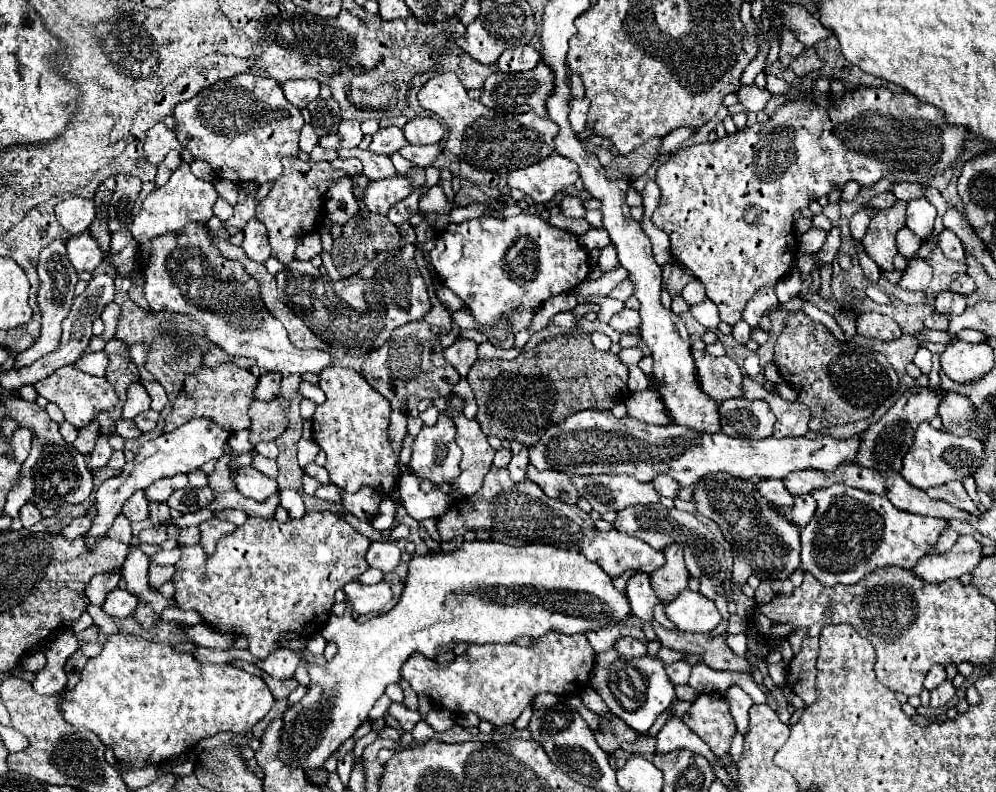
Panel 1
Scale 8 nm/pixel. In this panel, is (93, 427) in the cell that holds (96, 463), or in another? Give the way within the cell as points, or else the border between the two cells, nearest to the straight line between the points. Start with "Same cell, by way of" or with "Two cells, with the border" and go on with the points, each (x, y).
Two cells, with the border (87, 457), (95, 448), (95, 443), (102, 434)

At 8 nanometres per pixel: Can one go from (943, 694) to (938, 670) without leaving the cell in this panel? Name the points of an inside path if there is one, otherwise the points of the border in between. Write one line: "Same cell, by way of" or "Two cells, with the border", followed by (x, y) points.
Two cells, with the border (930, 692), (933, 691), (933, 689), (936, 689), (939, 685), (942, 685), (947, 680)

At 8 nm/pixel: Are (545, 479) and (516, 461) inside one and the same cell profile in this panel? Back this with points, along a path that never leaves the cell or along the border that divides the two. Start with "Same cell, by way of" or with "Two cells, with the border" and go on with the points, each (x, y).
Two cells, with the border (526, 478), (526, 470), (530, 464)

